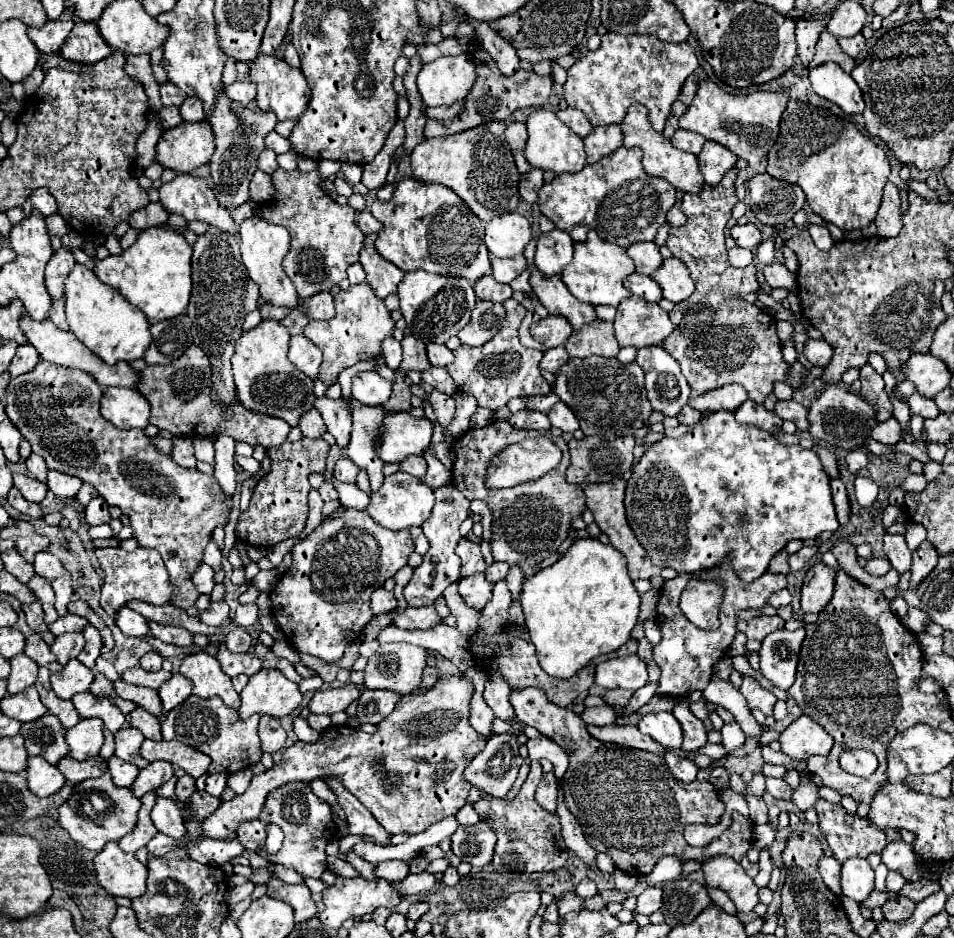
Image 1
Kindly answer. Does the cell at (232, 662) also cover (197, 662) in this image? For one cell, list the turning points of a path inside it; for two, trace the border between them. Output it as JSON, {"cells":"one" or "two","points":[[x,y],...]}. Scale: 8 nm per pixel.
{"cells":"two","points":[[216,656],[216,659],[218,659],[218,661],[220,662],[221,668],[231,678]]}

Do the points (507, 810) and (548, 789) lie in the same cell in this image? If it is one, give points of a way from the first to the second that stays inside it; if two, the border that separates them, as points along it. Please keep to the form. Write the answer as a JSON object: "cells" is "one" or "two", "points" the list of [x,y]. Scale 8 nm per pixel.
{"cells":"two","points":[[543,772],[542,780],[535,792],[535,798],[544,809],[556,812]]}

